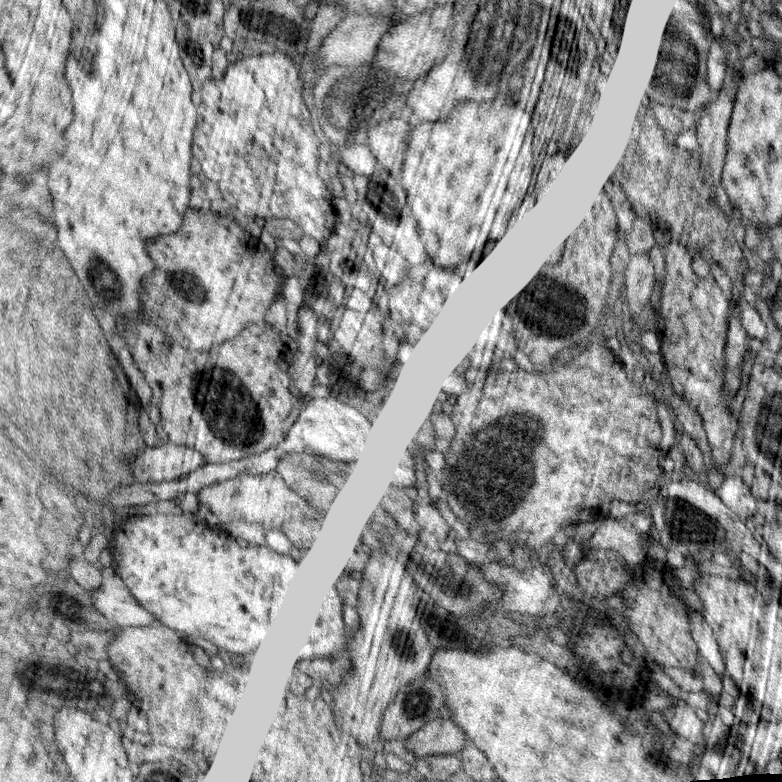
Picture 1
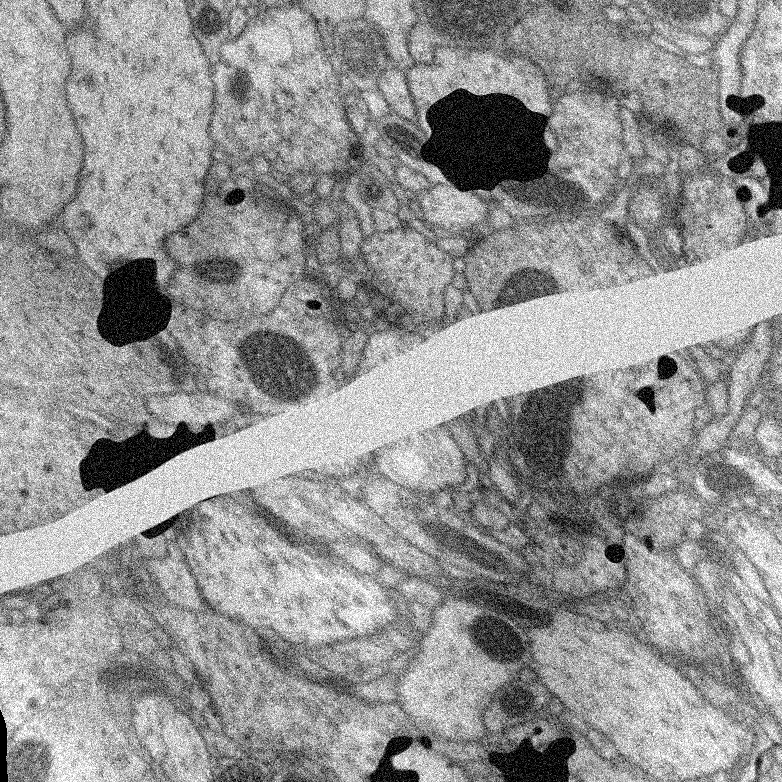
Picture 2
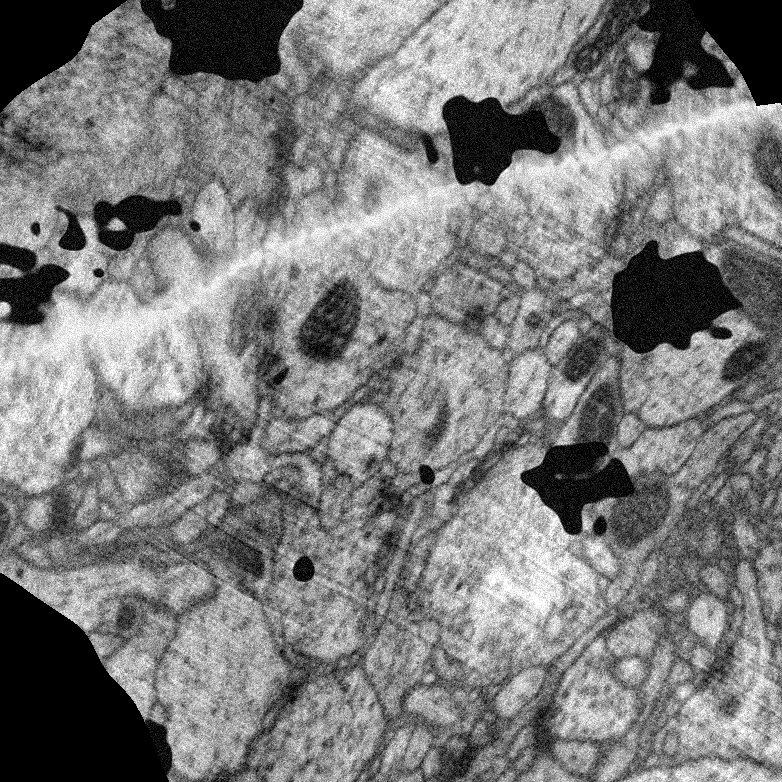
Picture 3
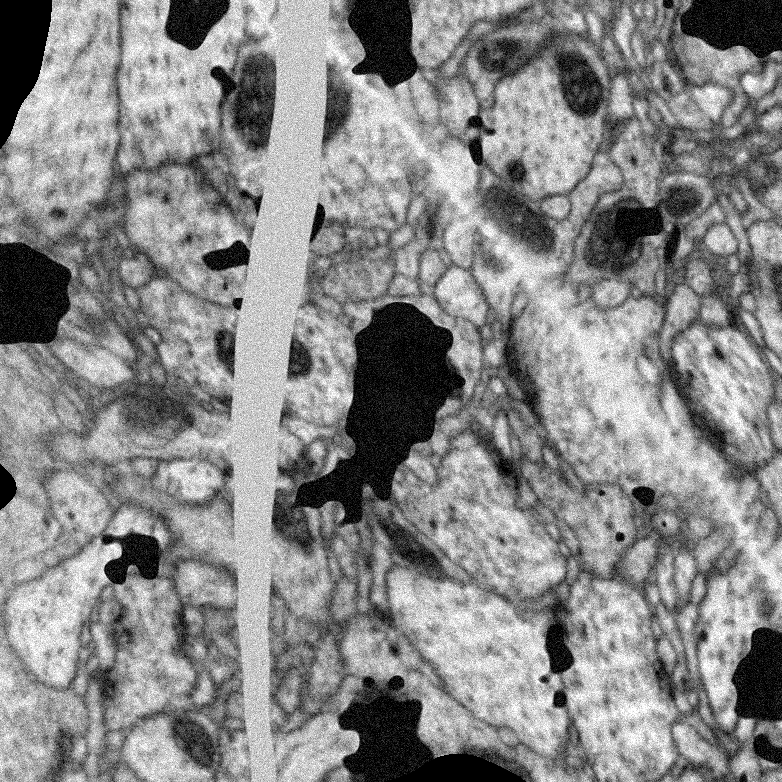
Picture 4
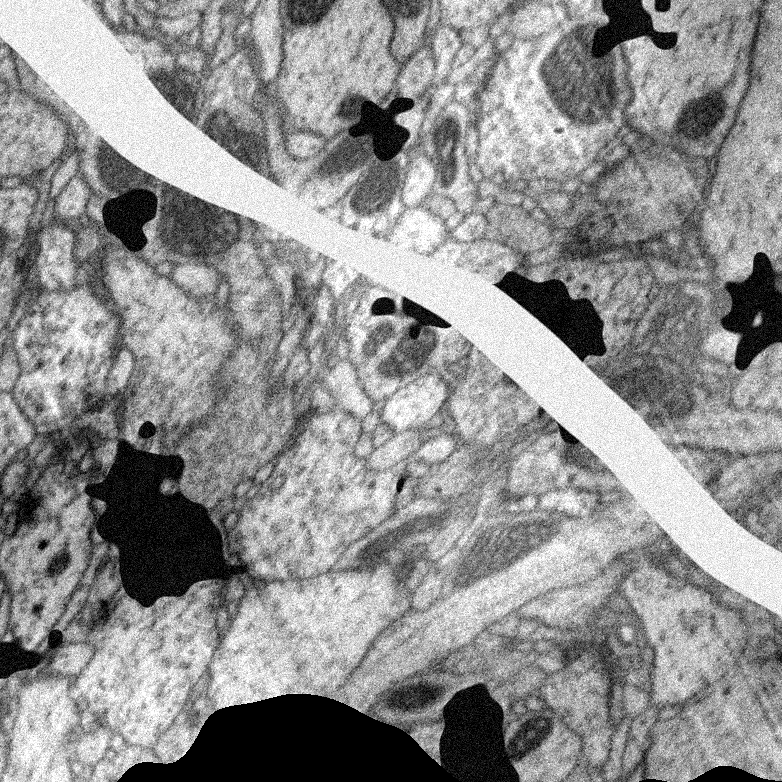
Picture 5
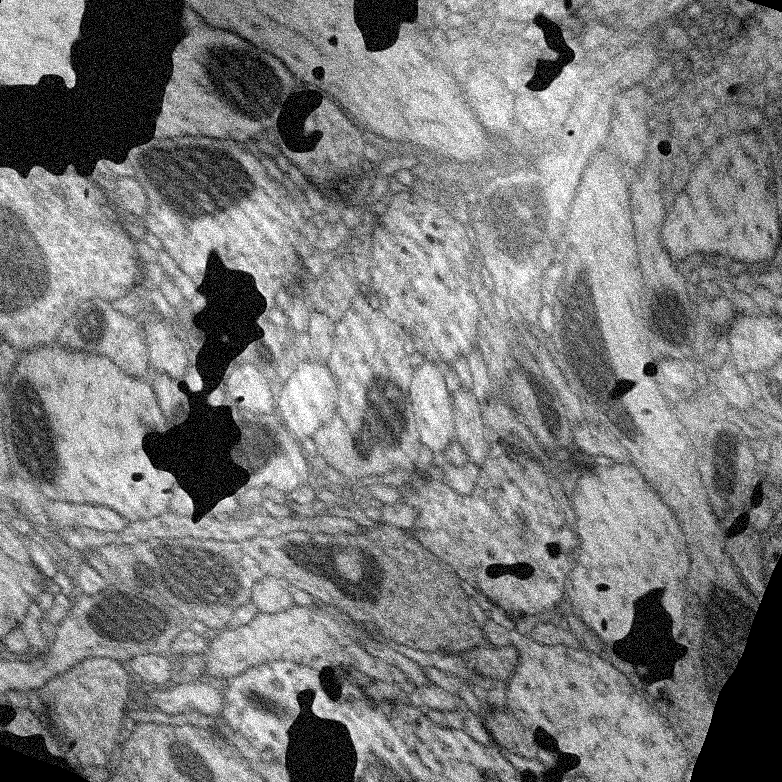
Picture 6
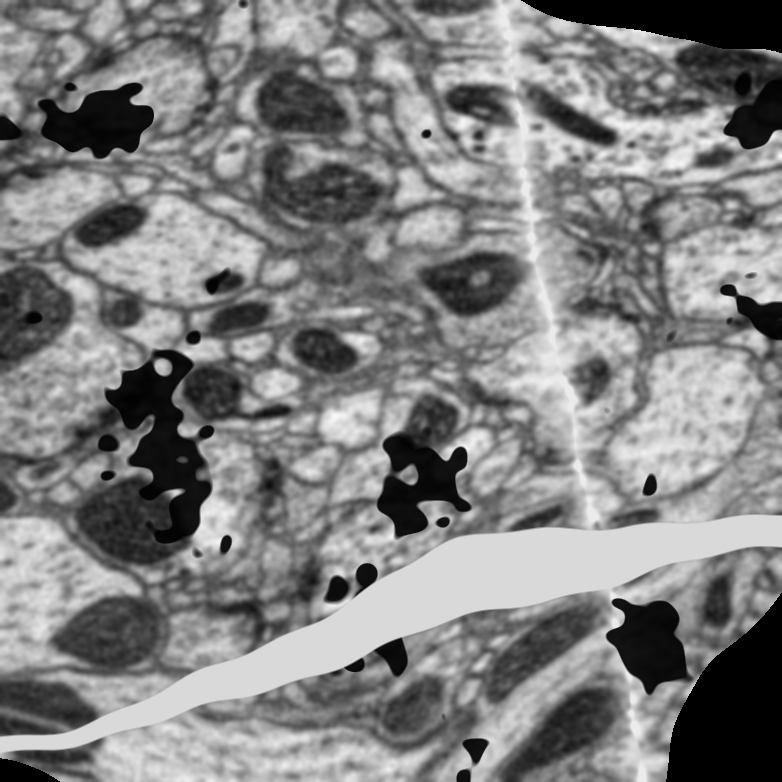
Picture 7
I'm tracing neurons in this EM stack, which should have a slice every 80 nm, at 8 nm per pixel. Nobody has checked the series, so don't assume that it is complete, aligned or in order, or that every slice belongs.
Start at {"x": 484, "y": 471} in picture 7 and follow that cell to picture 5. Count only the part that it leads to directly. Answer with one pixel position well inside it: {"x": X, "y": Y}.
{"x": 402, "y": 445}

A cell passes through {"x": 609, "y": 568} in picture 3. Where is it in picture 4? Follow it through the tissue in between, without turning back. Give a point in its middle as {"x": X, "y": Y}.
{"x": 612, "y": 293}

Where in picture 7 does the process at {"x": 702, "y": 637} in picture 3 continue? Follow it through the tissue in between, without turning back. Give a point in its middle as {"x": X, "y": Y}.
{"x": 336, "y": 62}

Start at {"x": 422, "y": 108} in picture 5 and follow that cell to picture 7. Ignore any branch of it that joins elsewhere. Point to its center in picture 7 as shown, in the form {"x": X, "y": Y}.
{"x": 254, "y": 348}

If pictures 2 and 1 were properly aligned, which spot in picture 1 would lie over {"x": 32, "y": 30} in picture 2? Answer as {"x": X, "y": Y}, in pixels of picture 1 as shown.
{"x": 36, "y": 3}

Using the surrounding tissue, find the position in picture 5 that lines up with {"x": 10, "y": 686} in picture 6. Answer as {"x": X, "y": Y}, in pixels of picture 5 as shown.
{"x": 11, "y": 66}

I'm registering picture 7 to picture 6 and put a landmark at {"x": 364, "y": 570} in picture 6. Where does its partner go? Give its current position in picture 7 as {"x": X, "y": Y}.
{"x": 487, "y": 290}

